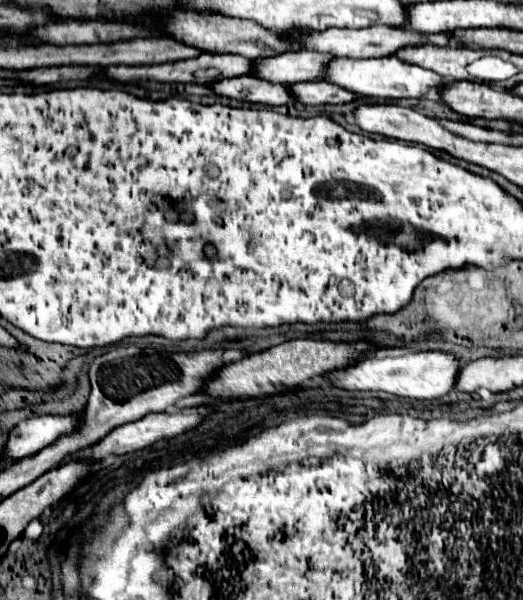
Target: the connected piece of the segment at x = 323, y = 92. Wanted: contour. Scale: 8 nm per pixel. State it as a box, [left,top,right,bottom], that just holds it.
[290,82,358,104]

